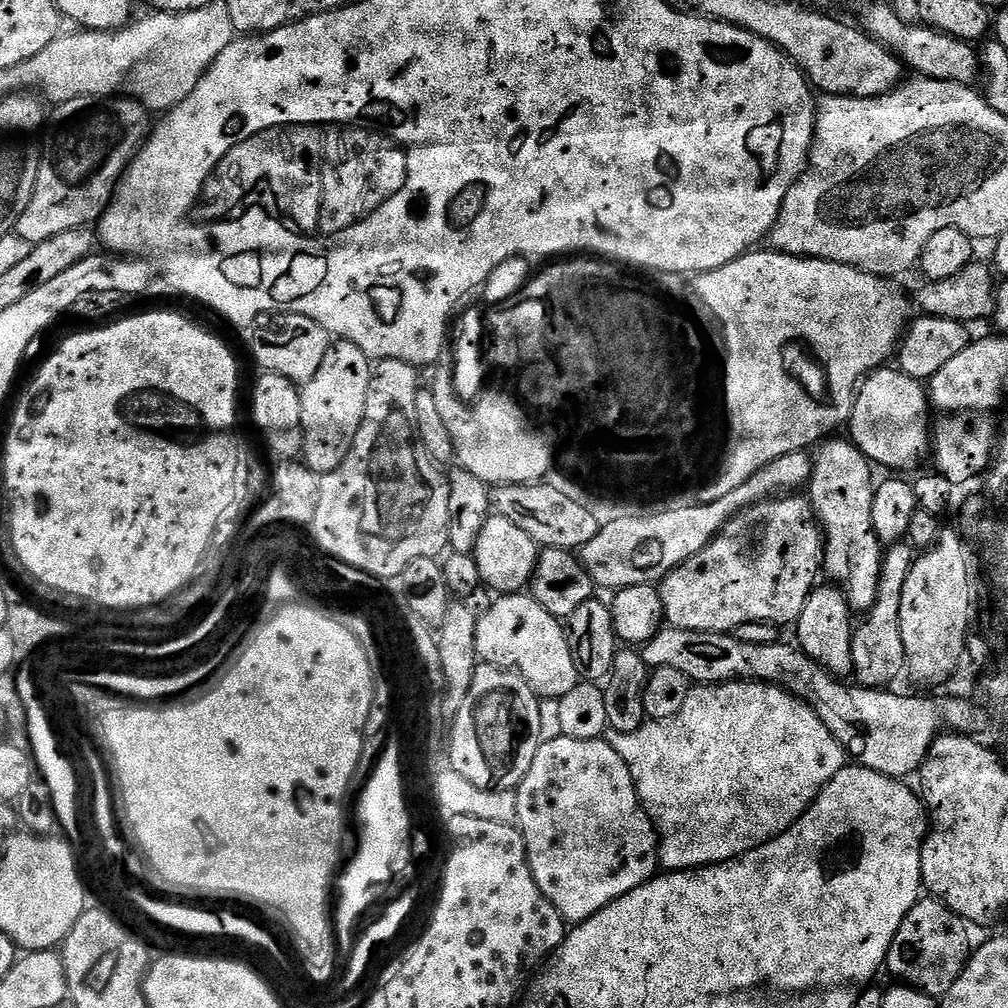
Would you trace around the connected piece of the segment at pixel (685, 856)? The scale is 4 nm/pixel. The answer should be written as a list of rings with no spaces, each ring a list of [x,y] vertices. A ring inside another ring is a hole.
[[[732,680],[728,684],[702,684],[691,689],[693,692],[683,697],[680,702],[680,709],[674,718],[670,718],[666,722],[645,722],[640,729],[635,730],[634,733],[619,733],[609,727],[606,733],[606,739],[610,746],[614,746],[614,750],[618,750],[618,758],[622,758],[622,762],[626,762],[626,766],[630,770],[630,778],[634,778],[634,786],[636,793],[640,799],[640,805],[646,810],[646,814],[652,819],[652,824],[656,827],[656,835],[660,837],[660,868],[669,872],[685,872],[691,868],[705,868],[711,864],[721,864],[727,860],[738,858],[742,854],[746,854],[750,850],[754,850],[758,846],[762,846],[766,842],[770,842],[774,838],[778,838],[782,833],[791,826],[794,821],[803,816],[804,811],[813,804],[818,798],[818,794],[826,787],[828,783],[834,778],[834,774],[838,774],[838,770],[842,770],[846,766],[846,753],[843,746],[838,742],[838,738],[834,736],[826,728],[820,720],[815,708],[806,701],[800,700],[799,697],[792,695],[787,689],[781,688],[779,684],[759,684],[756,680]]]

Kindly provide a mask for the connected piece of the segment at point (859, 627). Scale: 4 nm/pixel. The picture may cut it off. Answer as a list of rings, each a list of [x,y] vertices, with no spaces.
[[[901,542],[891,545],[884,552],[884,561],[882,562],[882,570],[880,571],[880,586],[878,590],[878,598],[874,602],[874,606],[868,609],[864,620],[855,625],[852,633],[852,670],[854,680],[861,688],[879,688],[887,689],[903,672],[908,668],[908,659],[906,658],[906,646],[902,644],[902,618],[900,611],[902,610],[902,586],[906,586],[906,574],[910,574],[912,563],[915,562],[917,553],[911,543]]]

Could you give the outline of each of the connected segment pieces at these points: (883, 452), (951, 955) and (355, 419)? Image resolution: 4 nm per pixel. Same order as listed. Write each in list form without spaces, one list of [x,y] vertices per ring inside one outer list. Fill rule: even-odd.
[[[885,366],[868,373],[864,377],[852,407],[850,421],[850,439],[862,450],[873,465],[881,464],[884,468],[897,468],[897,473],[904,474],[907,468],[916,468],[930,456],[930,401],[925,385],[910,378],[906,373],[892,366]]]
[[[921,898],[916,901],[910,914],[906,914],[902,926],[898,926],[898,934],[894,934],[894,942],[886,961],[887,971],[892,971],[900,979],[897,981],[920,989],[927,996],[943,998],[952,989],[968,962],[968,931],[969,925],[941,900]]]
[[[337,339],[328,349],[322,366],[310,382],[303,385],[302,426],[304,427],[303,463],[317,474],[333,472],[342,466],[346,454],[352,449],[358,426],[366,414],[366,394],[370,394],[370,382],[374,364],[369,356],[349,340]]]

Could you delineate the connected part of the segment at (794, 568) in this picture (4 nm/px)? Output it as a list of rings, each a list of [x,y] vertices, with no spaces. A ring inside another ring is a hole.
[[[784,494],[779,498],[769,498],[758,504],[751,504],[743,508],[737,516],[732,517],[723,530],[713,536],[712,541],[705,546],[701,552],[694,554],[690,559],[680,564],[667,576],[659,581],[658,589],[664,607],[664,619],[671,627],[682,630],[694,630],[695,632],[722,632],[725,634],[735,633],[738,626],[747,624],[774,624],[777,626],[795,625],[796,619],[802,614],[802,606],[806,606],[808,596],[812,589],[817,587],[816,575],[821,575],[824,562],[824,533],[820,527],[820,521],[814,518],[812,502],[804,494]]]

